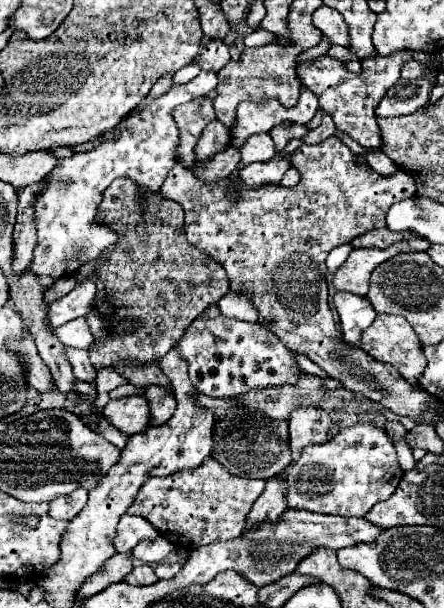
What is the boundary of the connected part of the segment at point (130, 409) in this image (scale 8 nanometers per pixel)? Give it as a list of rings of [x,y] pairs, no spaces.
[[[130,395],[122,399],[110,399],[104,407],[104,419],[120,429],[124,435],[134,435],[148,429],[148,401],[144,395]]]

